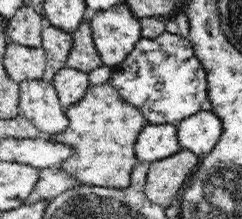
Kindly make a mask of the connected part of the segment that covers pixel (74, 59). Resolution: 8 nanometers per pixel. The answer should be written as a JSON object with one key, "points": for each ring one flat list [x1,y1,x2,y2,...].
{"points":[[84,20,72,35,72,50,68,56,66,67,90,73,95,68,104,66,104,61,102,61,102,57,94,45,89,20]]}

